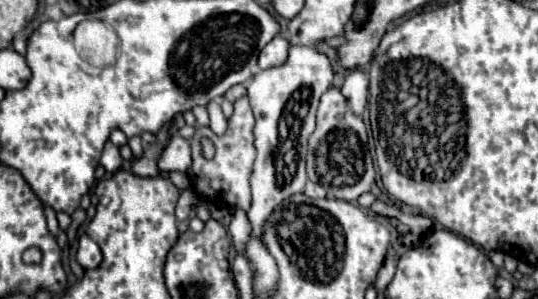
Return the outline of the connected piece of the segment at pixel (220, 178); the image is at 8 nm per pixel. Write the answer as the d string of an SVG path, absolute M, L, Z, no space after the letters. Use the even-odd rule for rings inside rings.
M243 96L239 98L235 104L235 112L229 120L229 130L225 132L225 136L217 136L211 132L211 128L197 128L195 136L189 140L191 148L193 148L193 188L197 194L201 194L203 198L207 198L209 202L217 202L223 206L231 206L231 208L241 208L247 210L251 204L251 190L249 190L249 174L251 174L251 166L255 160L255 148L253 148L253 112L249 106L249 100ZM201 138L209 138L215 146L215 156L213 160L203 158L201 154Z

